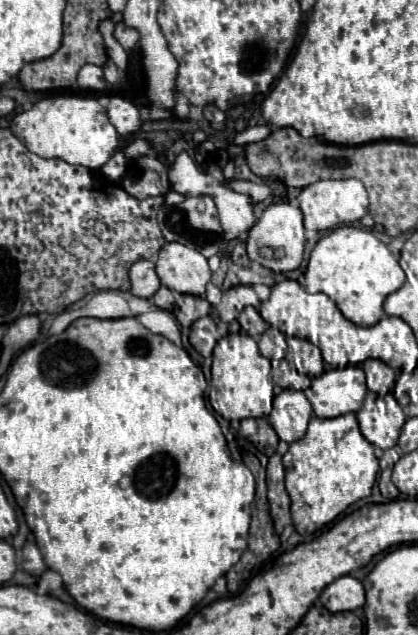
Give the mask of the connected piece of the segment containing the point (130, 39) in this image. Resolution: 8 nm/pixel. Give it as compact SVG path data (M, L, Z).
M117 23L115 27L115 37L123 45L125 51L133 51L139 43L139 31L133 27L127 27L125 23Z

